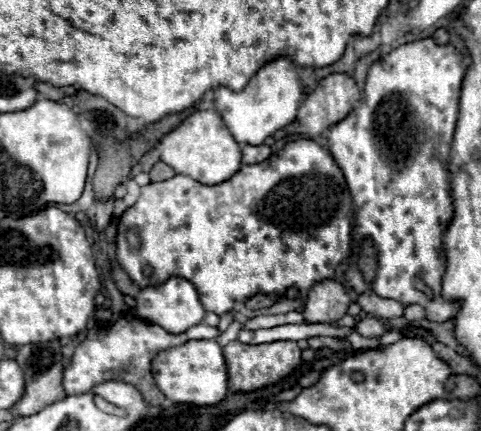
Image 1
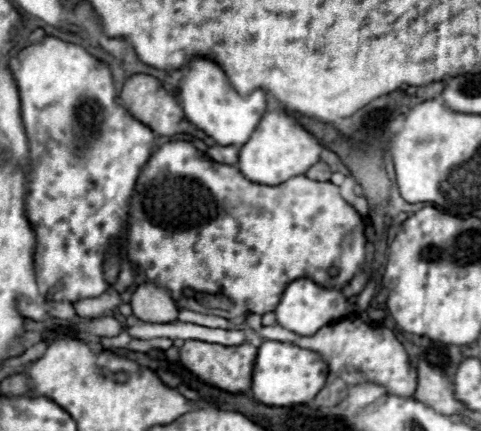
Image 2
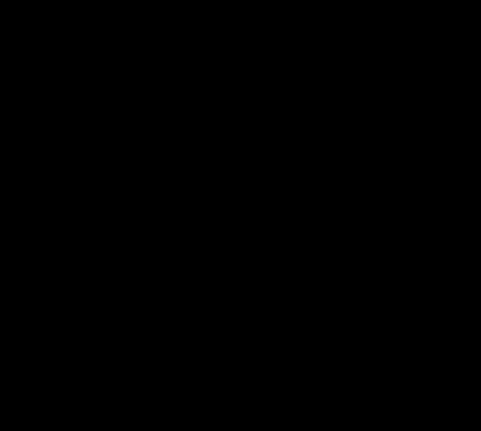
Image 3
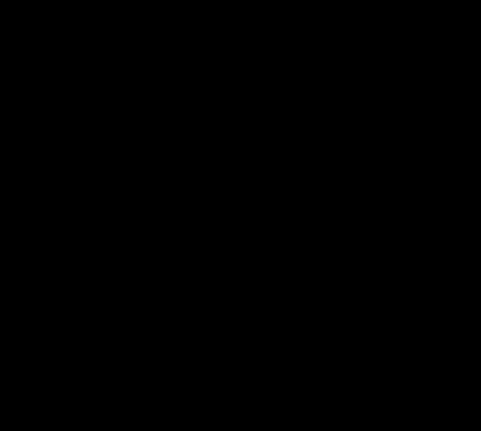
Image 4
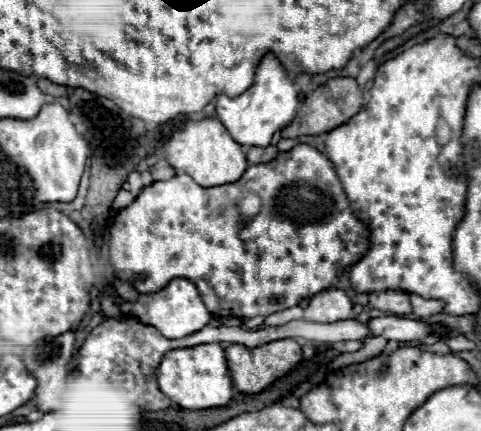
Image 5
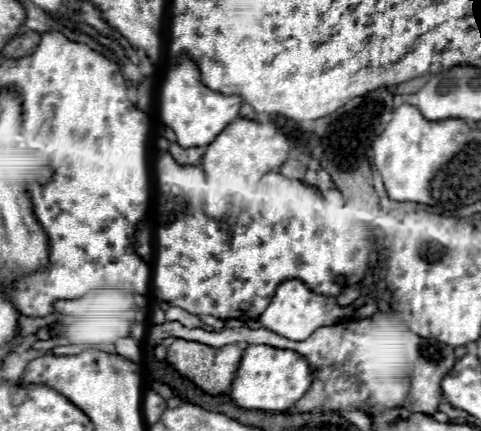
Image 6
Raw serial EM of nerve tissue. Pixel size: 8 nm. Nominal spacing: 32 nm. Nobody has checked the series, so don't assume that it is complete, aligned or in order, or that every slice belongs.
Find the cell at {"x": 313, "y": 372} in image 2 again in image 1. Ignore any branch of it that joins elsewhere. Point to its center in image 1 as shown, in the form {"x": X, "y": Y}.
{"x": 194, "y": 374}

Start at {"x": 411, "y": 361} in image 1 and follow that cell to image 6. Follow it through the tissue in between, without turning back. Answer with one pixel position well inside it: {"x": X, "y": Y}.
{"x": 128, "y": 401}

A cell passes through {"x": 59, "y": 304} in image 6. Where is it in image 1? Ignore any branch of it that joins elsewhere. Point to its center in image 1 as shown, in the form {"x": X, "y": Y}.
{"x": 414, "y": 313}

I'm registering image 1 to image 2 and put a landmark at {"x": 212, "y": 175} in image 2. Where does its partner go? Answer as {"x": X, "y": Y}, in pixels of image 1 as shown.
{"x": 268, "y": 175}

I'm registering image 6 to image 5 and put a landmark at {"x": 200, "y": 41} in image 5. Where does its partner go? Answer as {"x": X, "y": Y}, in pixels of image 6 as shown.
{"x": 263, "y": 40}

